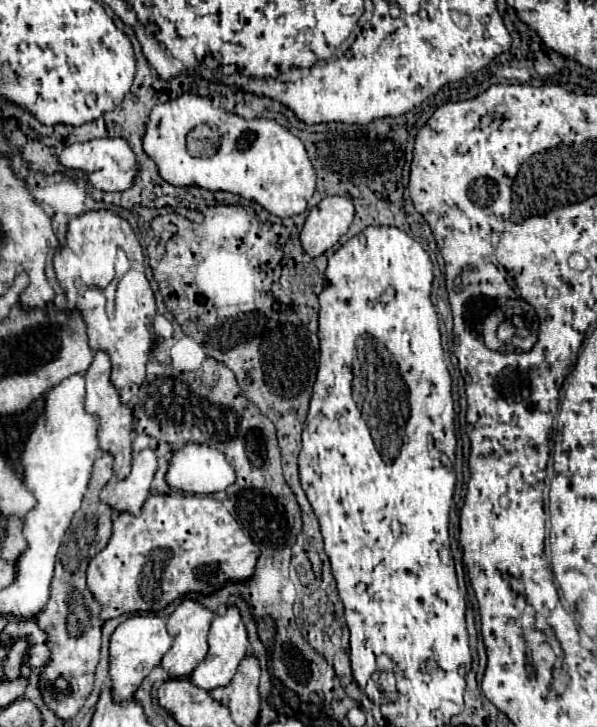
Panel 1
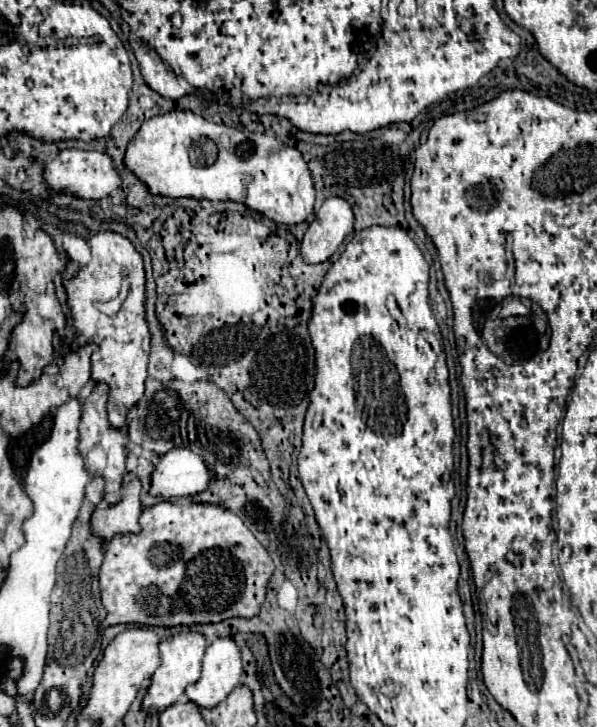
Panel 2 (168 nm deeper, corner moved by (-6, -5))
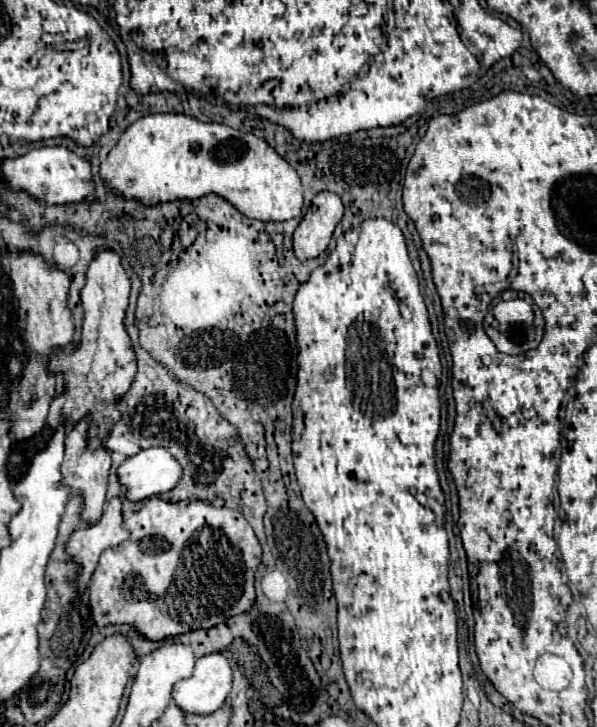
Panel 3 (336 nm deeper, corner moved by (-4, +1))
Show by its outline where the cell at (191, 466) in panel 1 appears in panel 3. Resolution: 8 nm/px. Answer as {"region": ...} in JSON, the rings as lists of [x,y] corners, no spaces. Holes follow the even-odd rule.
{"region":[[[164,448],[140,450],[118,466],[118,482],[124,486],[124,498],[130,502],[172,490],[180,476],[180,464]]]}

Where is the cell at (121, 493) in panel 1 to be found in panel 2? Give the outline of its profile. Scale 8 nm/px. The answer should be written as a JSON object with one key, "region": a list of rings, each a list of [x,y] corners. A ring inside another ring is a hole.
{"region":[[[134,478],[126,488],[118,504],[110,506],[108,502],[100,502],[98,508],[92,514],[92,530],[98,534],[104,542],[110,542],[114,534],[118,532],[132,532],[136,534],[140,530],[140,514],[144,510],[140,502],[142,482]]]}

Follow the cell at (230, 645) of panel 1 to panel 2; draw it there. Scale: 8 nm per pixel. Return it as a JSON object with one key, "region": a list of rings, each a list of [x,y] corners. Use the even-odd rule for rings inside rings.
{"region":[[[224,636],[206,648],[202,678],[188,686],[186,698],[200,708],[220,704],[242,678],[242,656],[234,638]]]}

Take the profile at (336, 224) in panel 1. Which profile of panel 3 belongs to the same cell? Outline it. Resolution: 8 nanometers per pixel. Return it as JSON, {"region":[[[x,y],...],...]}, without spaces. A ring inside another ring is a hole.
{"region":[[[320,192],[314,196],[302,222],[294,230],[294,254],[300,260],[322,254],[332,238],[336,224],[342,220],[344,206],[338,194]]]}

